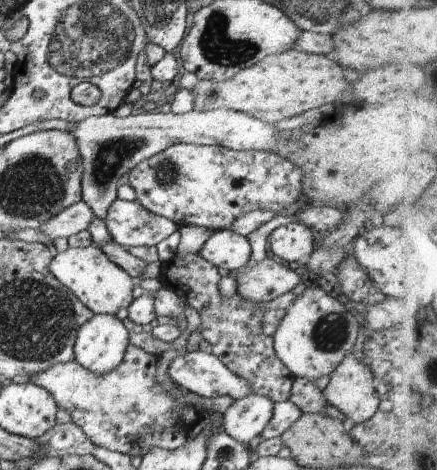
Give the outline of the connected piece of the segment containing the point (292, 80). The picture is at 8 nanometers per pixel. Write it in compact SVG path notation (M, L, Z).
M288 49L264 57L258 64L239 70L237 75L225 81L218 82L215 78L200 79L190 89L194 95L193 110L204 112L207 109L227 108L273 124L321 107L325 103L341 105L337 103L337 99L341 97L347 83L344 70L331 56Z

